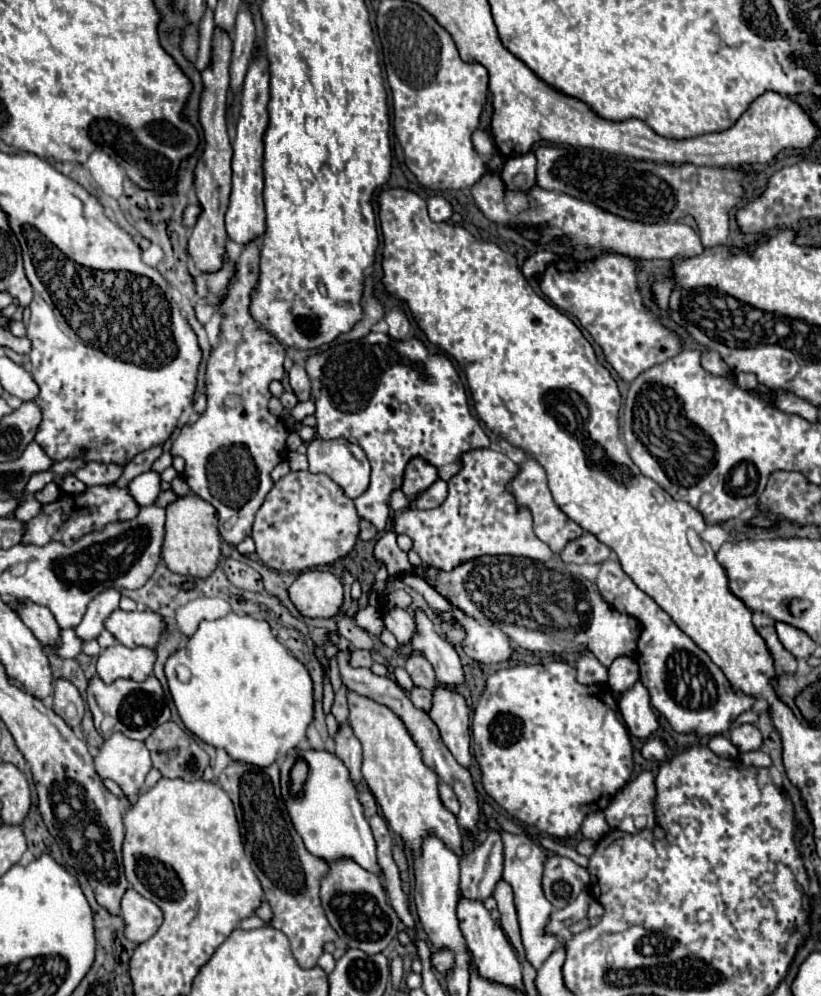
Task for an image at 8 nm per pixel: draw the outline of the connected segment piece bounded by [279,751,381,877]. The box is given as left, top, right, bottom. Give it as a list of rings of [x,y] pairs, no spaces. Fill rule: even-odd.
[[[297,751],[297,759],[303,759],[309,765],[307,781],[301,787],[301,793],[291,791],[291,767],[279,765],[281,769],[281,797],[291,817],[295,831],[301,835],[307,851],[315,857],[335,863],[339,859],[351,859],[361,865],[365,871],[381,877],[381,867],[377,865],[375,839],[369,827],[367,817],[363,815],[363,805],[357,799],[355,783],[349,779],[347,767],[337,759],[337,755],[327,751]]]

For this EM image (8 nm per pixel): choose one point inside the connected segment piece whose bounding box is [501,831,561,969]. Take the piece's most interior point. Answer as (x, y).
(524, 860)

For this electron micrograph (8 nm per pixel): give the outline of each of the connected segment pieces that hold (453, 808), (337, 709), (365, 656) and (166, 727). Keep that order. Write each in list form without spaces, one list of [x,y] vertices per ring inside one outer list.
[[[439,783],[439,795],[441,795],[443,805],[445,805],[453,815],[457,815],[457,813],[459,813],[459,801],[457,801],[453,789],[451,789],[447,783]]]
[[[345,685],[335,693],[335,703],[333,703],[331,713],[335,715],[335,719],[339,723],[345,723],[345,719],[349,717],[349,709],[347,709],[347,687]]]
[[[357,649],[357,651],[351,653],[349,663],[351,663],[353,667],[371,667],[373,659],[371,659],[371,653],[369,653],[369,651],[359,651],[359,649]]]
[[[173,721],[157,727],[145,739],[145,745],[151,753],[153,767],[157,767],[161,775],[169,779],[201,779],[205,767],[209,765],[209,755],[199,747],[195,737],[189,737],[189,733],[185,733]]]

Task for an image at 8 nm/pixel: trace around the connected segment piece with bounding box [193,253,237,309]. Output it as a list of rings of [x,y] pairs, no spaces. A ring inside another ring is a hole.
[[[223,255],[223,267],[217,273],[197,273],[193,277],[195,283],[195,293],[199,299],[207,301],[211,307],[219,309],[219,305],[223,303],[225,295],[227,295],[227,287],[233,281],[237,273],[235,261],[229,259],[229,255]]]

